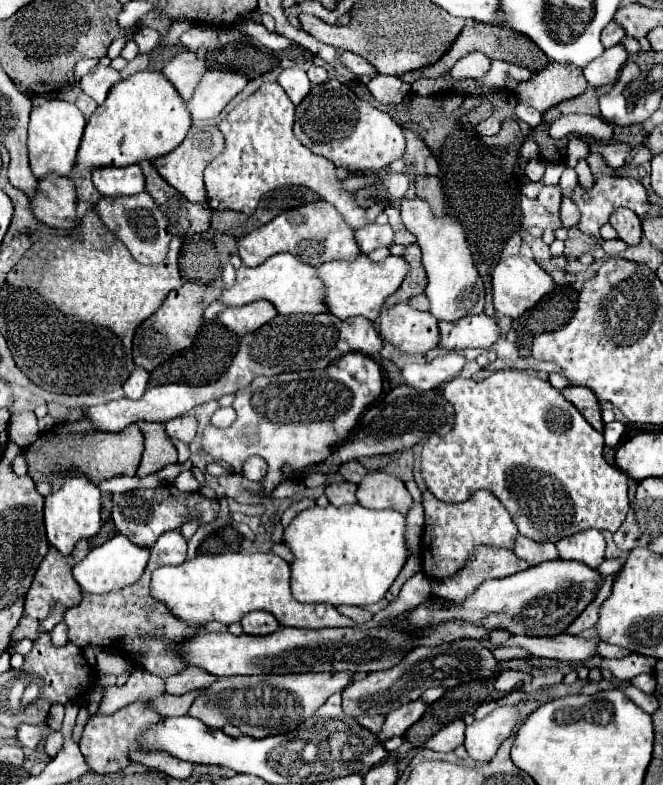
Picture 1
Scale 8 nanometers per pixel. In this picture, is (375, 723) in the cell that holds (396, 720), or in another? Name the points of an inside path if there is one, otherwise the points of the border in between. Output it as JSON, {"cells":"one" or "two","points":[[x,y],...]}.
{"cells":"two","points":[[378,734],[381,732],[381,729],[385,724],[386,716]]}

